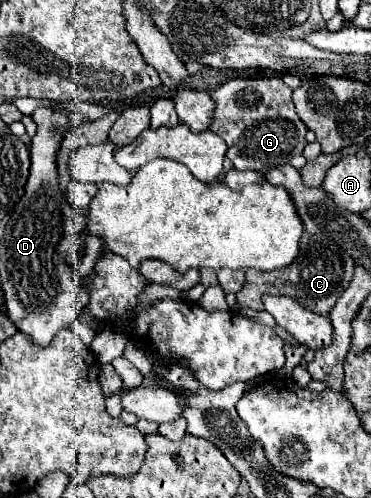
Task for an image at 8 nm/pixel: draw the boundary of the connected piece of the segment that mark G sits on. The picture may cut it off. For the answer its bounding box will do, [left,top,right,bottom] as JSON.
[209,78,307,170]

